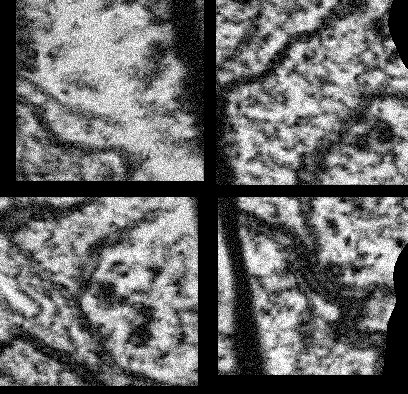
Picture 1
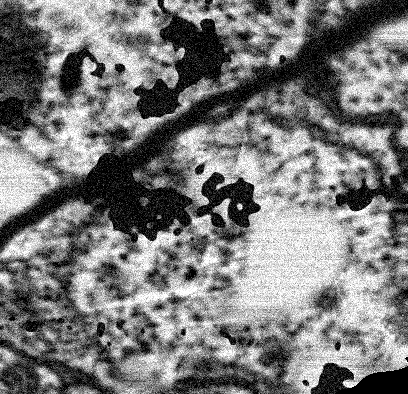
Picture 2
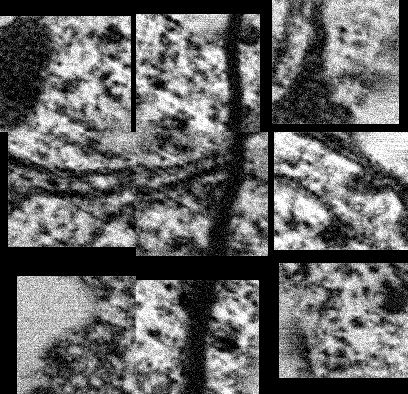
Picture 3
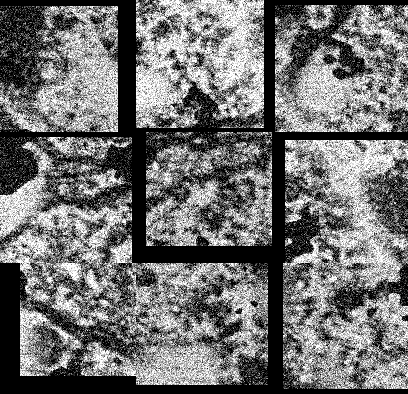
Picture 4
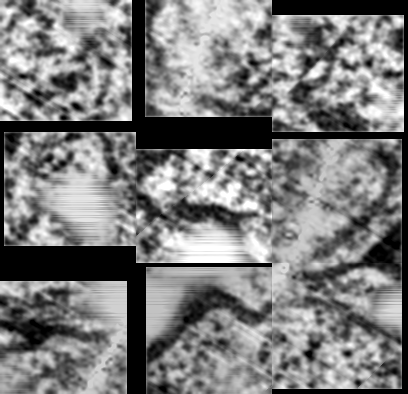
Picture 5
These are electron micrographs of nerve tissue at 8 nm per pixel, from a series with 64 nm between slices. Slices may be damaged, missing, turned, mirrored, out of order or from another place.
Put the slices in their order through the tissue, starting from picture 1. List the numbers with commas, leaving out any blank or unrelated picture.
1, 4, 5, 2, 3

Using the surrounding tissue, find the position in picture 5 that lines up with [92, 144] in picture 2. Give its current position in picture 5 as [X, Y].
[11, 104]

